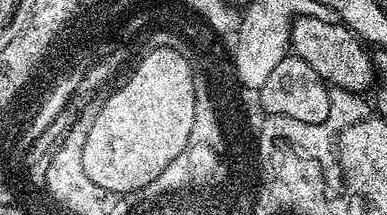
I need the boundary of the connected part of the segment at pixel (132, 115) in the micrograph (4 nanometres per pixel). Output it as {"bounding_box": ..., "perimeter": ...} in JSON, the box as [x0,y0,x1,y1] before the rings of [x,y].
{"bounding_box":[82,48,194,193],"perimeter":[[[160,48],[139,56],[132,76],[101,105],[99,118],[86,133],[82,169],[106,191],[130,193],[150,185],[182,153],[194,123],[194,81],[180,54]]]}

